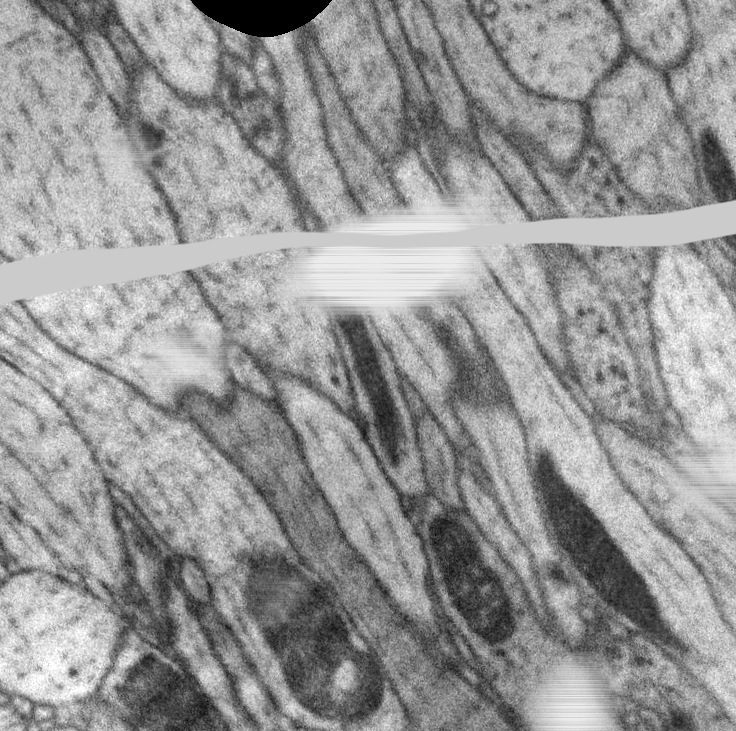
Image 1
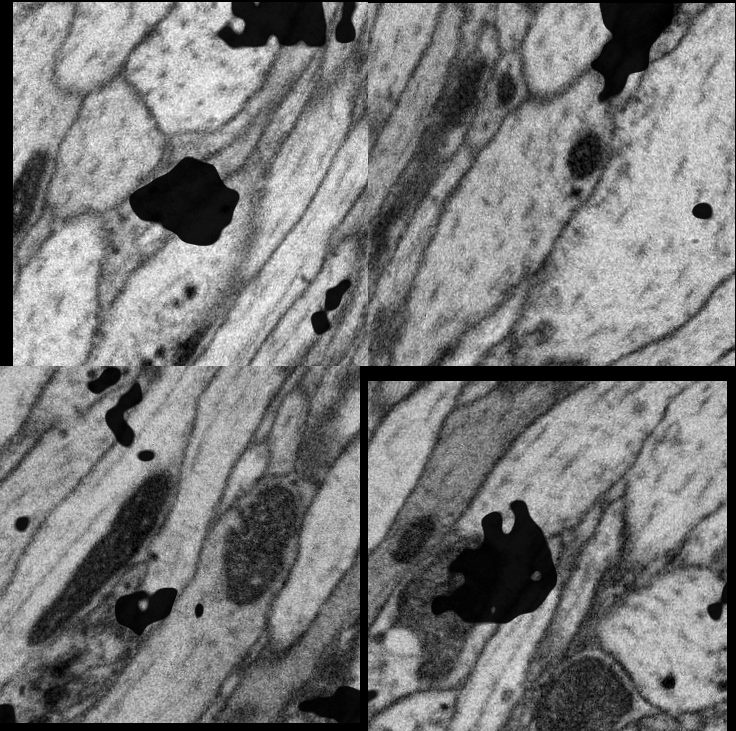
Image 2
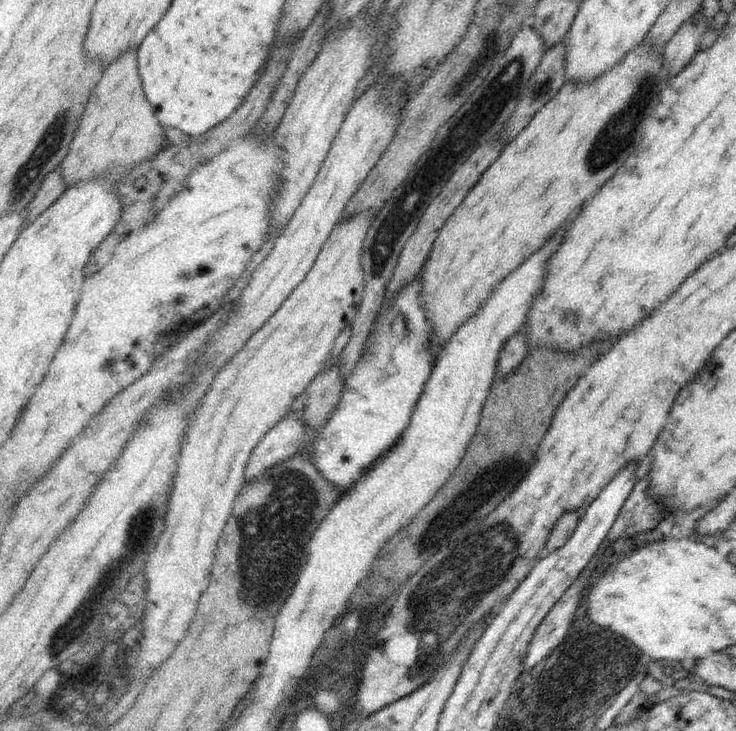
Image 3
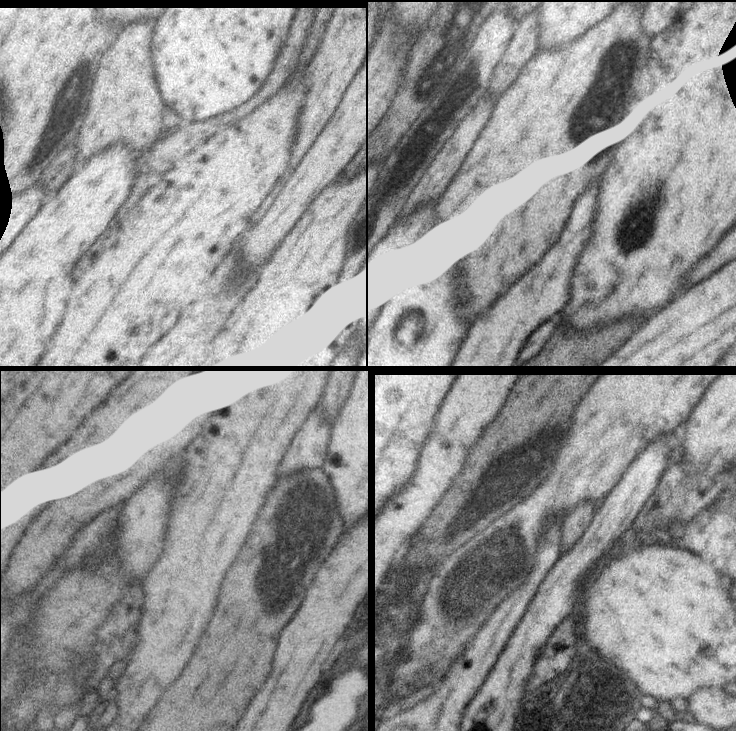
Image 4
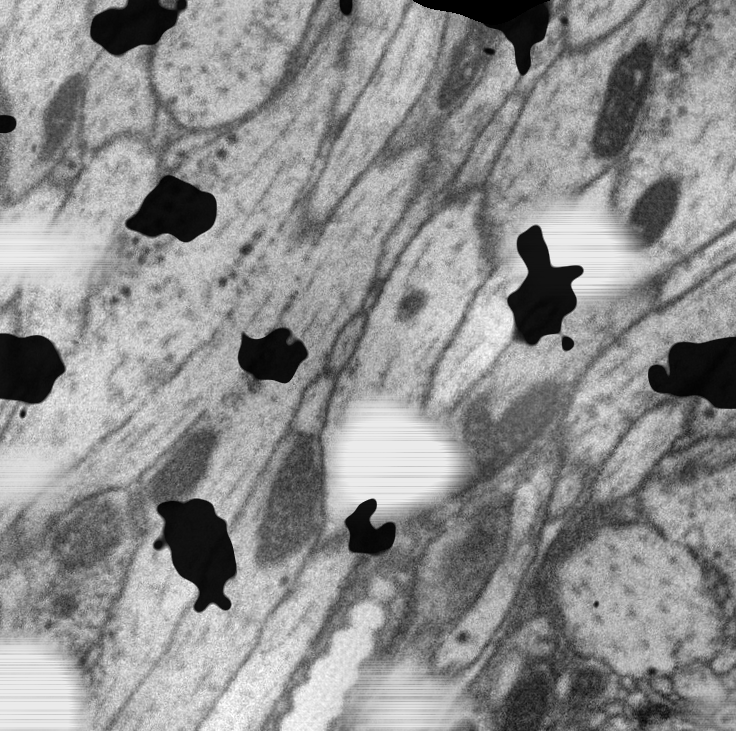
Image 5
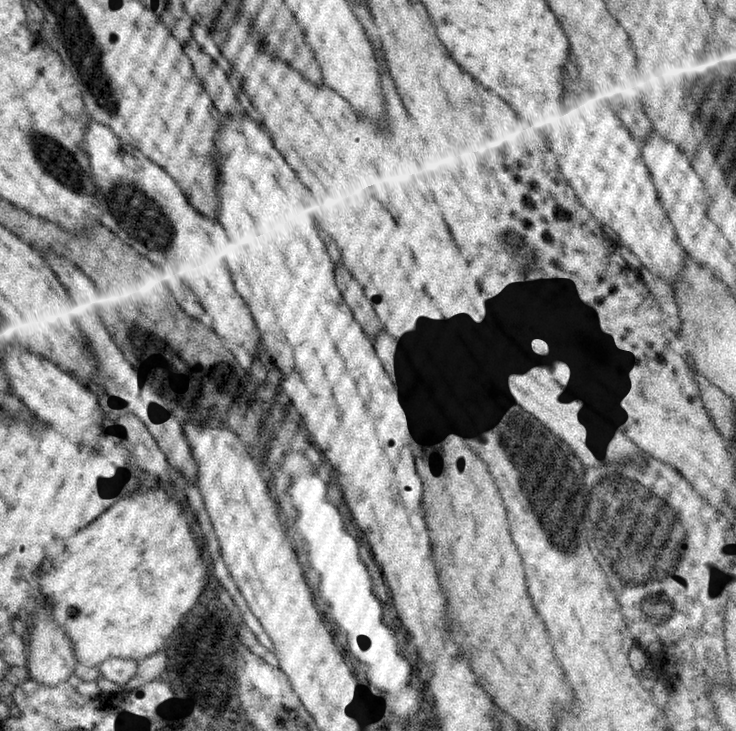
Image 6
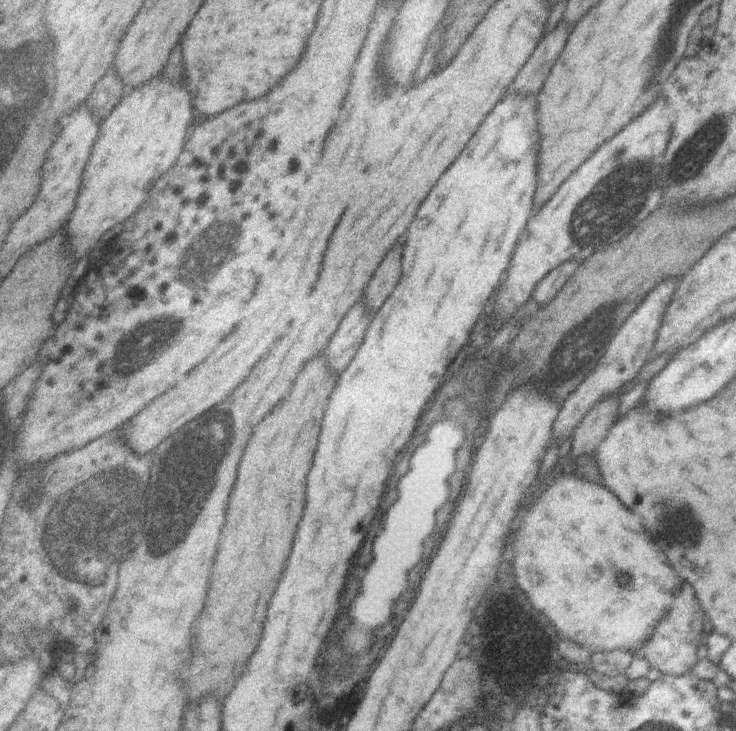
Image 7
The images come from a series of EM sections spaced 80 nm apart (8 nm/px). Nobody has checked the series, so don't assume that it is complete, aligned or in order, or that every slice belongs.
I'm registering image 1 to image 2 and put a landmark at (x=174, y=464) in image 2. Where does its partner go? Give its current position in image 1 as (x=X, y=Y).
(x=550, y=491)

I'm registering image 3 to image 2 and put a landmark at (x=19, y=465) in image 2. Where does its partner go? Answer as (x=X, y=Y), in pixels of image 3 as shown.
(x=17, y=480)

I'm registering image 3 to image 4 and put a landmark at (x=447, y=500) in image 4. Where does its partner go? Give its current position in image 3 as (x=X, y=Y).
(x=441, y=489)

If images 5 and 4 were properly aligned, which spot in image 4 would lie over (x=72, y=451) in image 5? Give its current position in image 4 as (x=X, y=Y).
(x=58, y=430)

